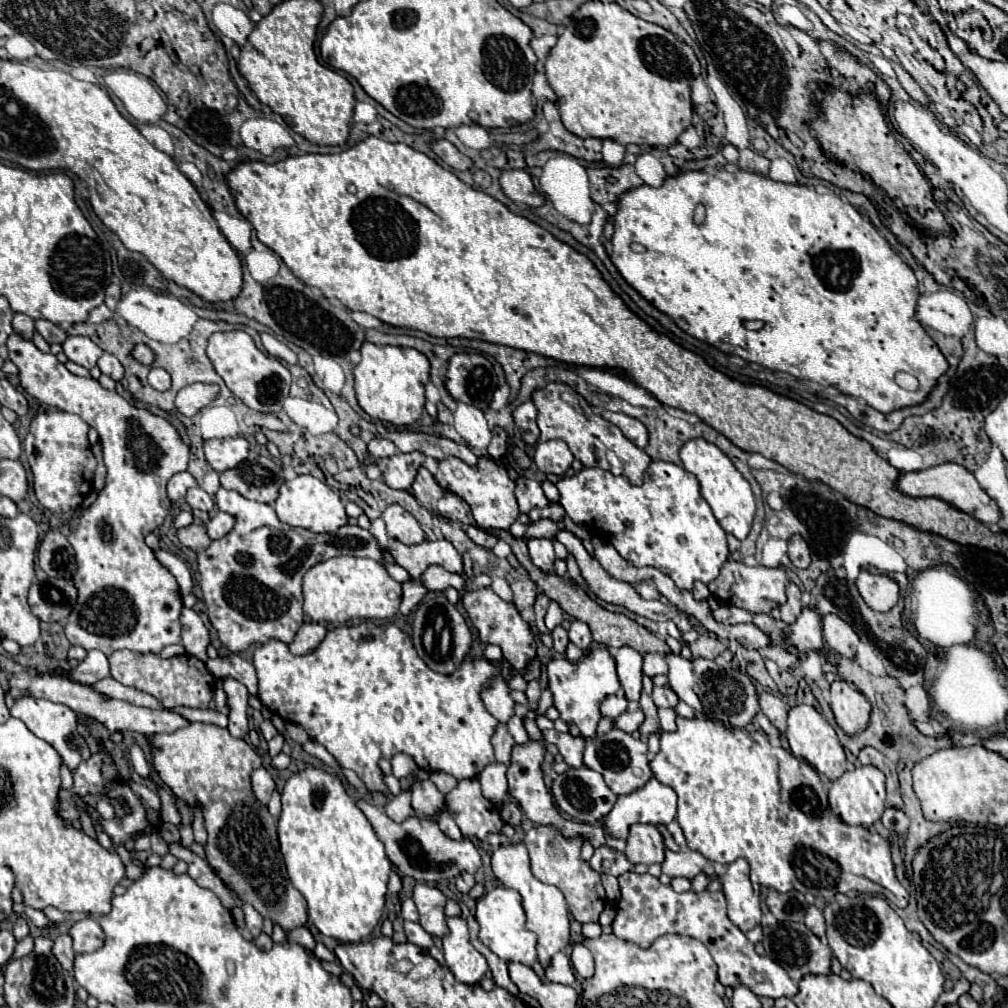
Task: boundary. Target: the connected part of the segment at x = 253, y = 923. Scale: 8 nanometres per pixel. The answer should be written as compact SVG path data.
M244 904L244 918L246 918L246 928L252 932L252 936L256 938L260 932L262 932L262 916L250 906L250 904Z

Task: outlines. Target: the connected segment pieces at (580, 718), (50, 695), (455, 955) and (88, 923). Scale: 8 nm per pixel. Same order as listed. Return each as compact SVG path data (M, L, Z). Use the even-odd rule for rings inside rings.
M606 646L592 648L584 658L578 662L570 662L566 658L554 658L548 662L548 688L554 696L554 706L560 712L564 722L574 722L582 736L590 738L595 736L598 722L601 720L599 713L600 702L604 696L620 694L622 684L616 674L616 660L608 652Z
M16 674L10 678L10 694L14 698L22 698L22 696L32 696L32 698L44 698L56 704L64 704L68 708L72 708L76 714L86 714L90 718L94 718L96 722L104 724L110 732L136 732L136 734L156 734L156 732L174 732L182 726L188 724L188 720L184 720L182 716L174 714L174 712L166 712L166 710L152 710L152 708L140 708L134 704L128 704L124 700L114 700L114 698L106 698L102 694L98 694L96 690L92 690L90 686L72 682L68 678L58 678L58 676L50 676L50 674Z
M448 918L450 934L442 938L446 966L458 982L478 984L488 972L486 958L470 944L468 924L464 918Z
M84 916L78 922L74 922L74 926L70 928L70 936L74 940L74 950L78 954L94 952L104 946L104 930L92 916Z

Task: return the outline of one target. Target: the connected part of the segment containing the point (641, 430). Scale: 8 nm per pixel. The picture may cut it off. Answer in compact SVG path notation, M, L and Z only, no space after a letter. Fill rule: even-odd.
M610 410L602 412L602 416L604 416L608 422L616 424L616 426L624 432L624 436L626 436L630 442L634 442L638 448L644 448L644 446L646 446L646 442L648 442L648 430L646 430L646 426L644 426L640 420L630 418L630 416L626 416L626 414L610 412Z

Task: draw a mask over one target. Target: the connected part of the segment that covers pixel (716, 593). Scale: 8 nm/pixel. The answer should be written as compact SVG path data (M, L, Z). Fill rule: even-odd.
M728 560L718 578L712 580L708 584L712 596L722 602L722 604L732 604L738 608L744 608L752 614L770 614L772 608L780 606L786 602L786 584L788 584L788 576L784 572L784 568L766 568L766 566L746 566L744 562L736 562L736 560Z

